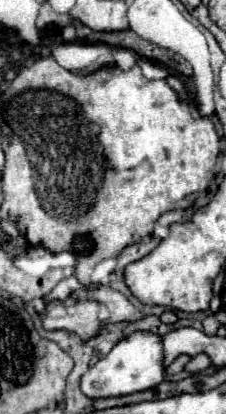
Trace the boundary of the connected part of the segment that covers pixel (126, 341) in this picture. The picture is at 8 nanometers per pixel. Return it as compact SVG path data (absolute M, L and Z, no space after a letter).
M132 332L122 338L110 354L100 358L81 378L80 389L88 398L110 398L110 396L126 396L142 390L150 390L158 386L166 378L166 368L162 364L162 336L154 332Z

